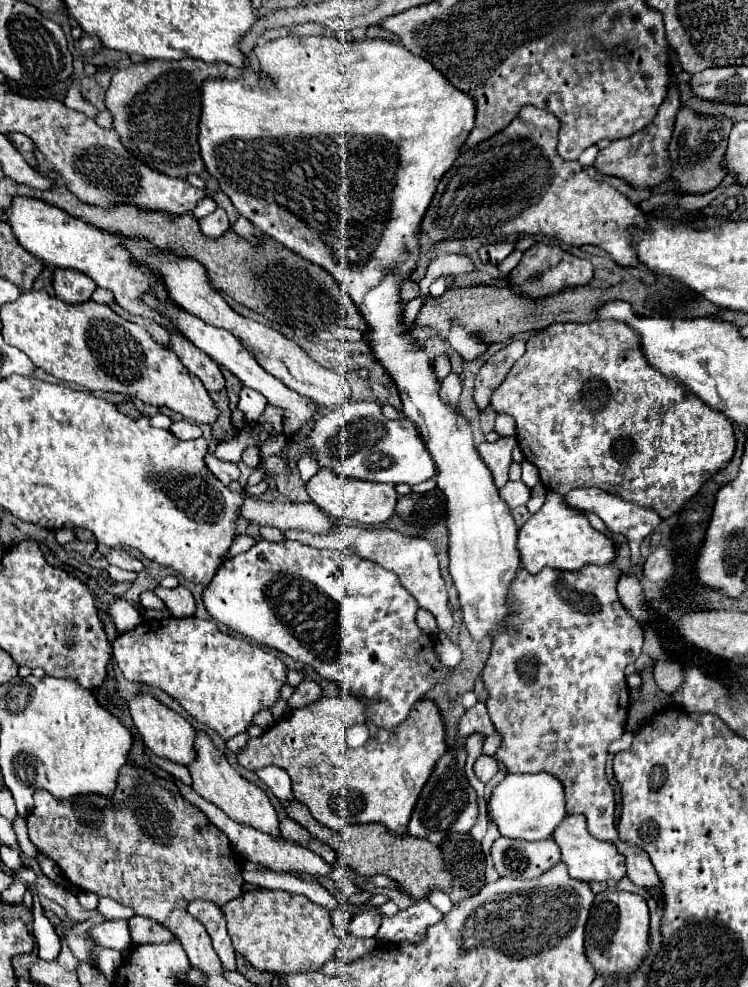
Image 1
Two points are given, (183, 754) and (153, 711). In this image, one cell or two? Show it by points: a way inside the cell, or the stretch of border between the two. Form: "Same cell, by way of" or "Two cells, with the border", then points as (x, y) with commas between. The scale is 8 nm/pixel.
Same cell, by way of (183, 752), (158, 723)

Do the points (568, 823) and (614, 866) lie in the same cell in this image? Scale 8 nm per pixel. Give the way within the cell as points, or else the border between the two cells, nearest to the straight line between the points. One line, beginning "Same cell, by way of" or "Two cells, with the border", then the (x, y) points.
Same cell, by way of (591, 842)

